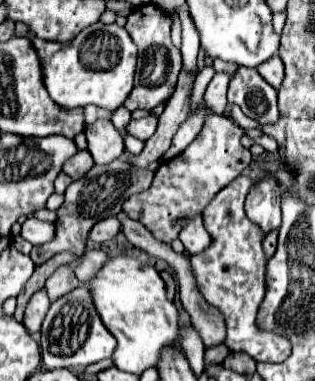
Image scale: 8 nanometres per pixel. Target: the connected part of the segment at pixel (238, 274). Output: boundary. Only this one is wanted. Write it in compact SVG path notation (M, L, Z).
M241 174L207 204L203 210L203 222L211 234L211 244L191 258L191 266L203 298L217 306L225 316L227 338L223 344L231 352L245 352L257 362L283 362L291 354L289 338L263 330L257 324L257 312L265 298L267 256L261 246L263 234L259 234L259 228L247 220L243 210L245 198L255 182L255 178Z

